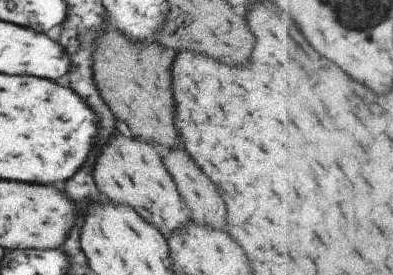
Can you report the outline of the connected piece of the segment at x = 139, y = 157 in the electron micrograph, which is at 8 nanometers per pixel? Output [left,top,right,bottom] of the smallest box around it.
[94,135,190,231]

